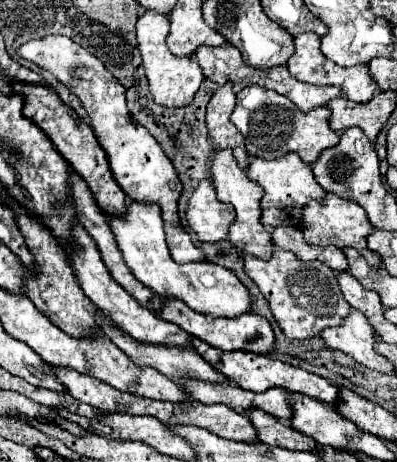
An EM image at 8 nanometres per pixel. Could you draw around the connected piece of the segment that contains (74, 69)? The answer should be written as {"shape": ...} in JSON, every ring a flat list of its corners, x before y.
{"shape":[[45,36,41,40,31,40,19,48,19,56,41,66,43,70,49,70,81,100,91,118,91,128,101,148,107,154,113,178,117,180,121,190,133,202,157,204,161,208,171,258,177,264,203,262,205,254,191,242,189,234,185,234,177,216,177,198,181,194,181,180,171,160,153,140,153,136,143,126,133,124,133,118,125,104,125,90,119,84,119,80,105,68,105,64,67,36]]}

